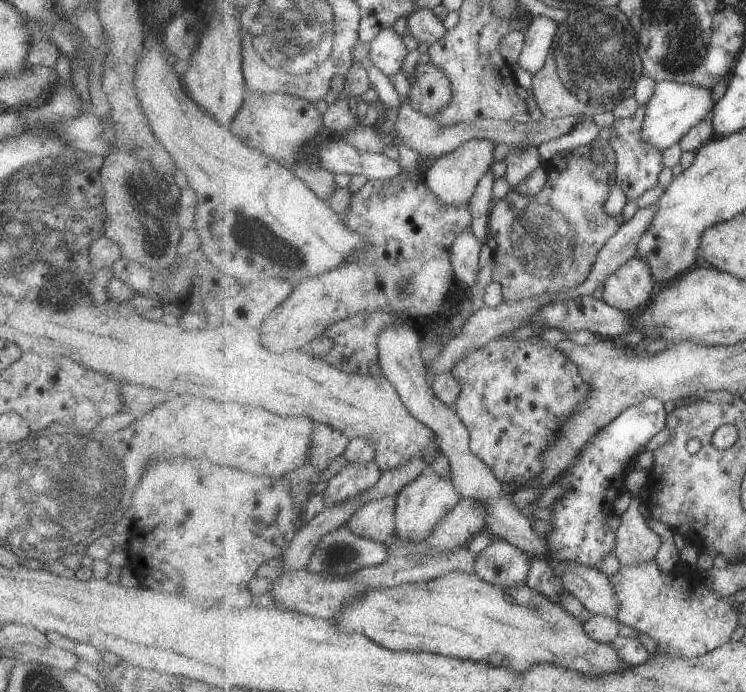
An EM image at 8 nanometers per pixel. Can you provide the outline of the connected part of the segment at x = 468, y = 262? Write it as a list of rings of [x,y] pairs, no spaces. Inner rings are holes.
[[[470,226],[461,232],[459,238],[453,246],[452,264],[457,281],[473,288],[479,280],[479,254],[481,254],[483,244],[481,240],[473,234]]]

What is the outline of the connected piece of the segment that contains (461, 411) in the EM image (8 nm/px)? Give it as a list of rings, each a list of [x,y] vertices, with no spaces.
[[[505,335],[495,338],[488,344],[485,344],[485,346],[481,346],[479,350],[475,350],[473,354],[469,354],[465,360],[459,362],[453,368],[452,374],[459,382],[462,382],[462,395],[457,400],[455,408],[465,426],[469,428],[470,448],[475,455],[478,455],[495,472],[497,479],[503,482],[507,491],[515,491],[527,486],[531,480],[535,480],[543,472],[543,468],[545,468],[543,454],[545,454],[545,450],[549,450],[549,446],[553,446],[553,442],[557,442],[557,438],[561,436],[561,430],[563,430],[565,422],[573,416],[573,412],[577,410],[577,406],[585,404],[585,400],[587,400],[589,392],[591,392],[591,386],[581,377],[579,366],[567,354],[561,352],[561,348],[557,348],[555,344],[553,345],[542,340],[539,335],[534,335],[531,338],[527,338],[527,340],[515,340],[513,337]]]

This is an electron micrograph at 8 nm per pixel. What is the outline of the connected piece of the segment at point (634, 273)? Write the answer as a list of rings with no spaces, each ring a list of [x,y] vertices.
[[[636,255],[609,276],[604,284],[603,301],[625,313],[639,313],[653,302],[653,288],[655,281],[649,264]]]

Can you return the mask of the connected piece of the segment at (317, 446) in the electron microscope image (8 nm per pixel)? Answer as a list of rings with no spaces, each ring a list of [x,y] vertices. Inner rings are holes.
[[[317,423],[311,438],[308,463],[315,466],[319,471],[323,471],[333,460],[347,451],[350,443],[349,436],[345,436],[341,430],[327,426],[327,424]]]

